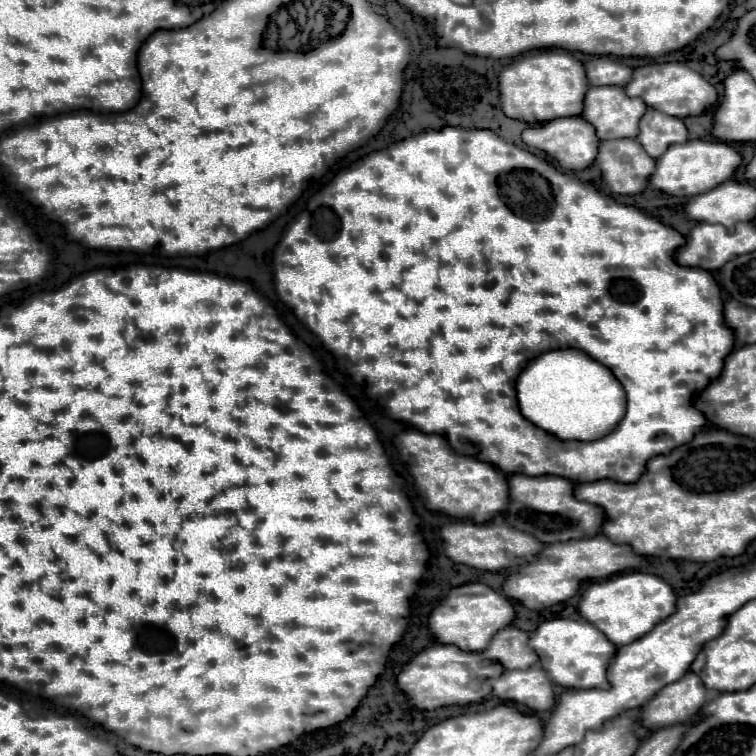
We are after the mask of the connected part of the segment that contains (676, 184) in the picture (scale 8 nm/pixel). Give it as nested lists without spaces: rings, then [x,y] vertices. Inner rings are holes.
[[[689,140],[685,144],[673,144],[663,156],[657,158],[657,166],[655,172],[649,176],[649,182],[653,188],[665,194],[677,198],[689,198],[729,180],[729,176],[735,172],[739,164],[741,164],[741,156],[725,142]]]

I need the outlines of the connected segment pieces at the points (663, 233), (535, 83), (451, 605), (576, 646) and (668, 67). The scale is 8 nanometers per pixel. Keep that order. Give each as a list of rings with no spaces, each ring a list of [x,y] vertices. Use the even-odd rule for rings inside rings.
[[[447,126],[447,128],[441,128],[441,130],[421,132],[421,134],[417,134],[417,136],[405,138],[405,140],[401,140],[384,149],[366,155],[353,163],[350,167],[340,170],[335,174],[335,178],[333,178],[331,182],[311,196],[309,202],[307,202],[307,206],[303,208],[303,214],[299,214],[299,218],[297,218],[293,224],[289,224],[289,230],[285,232],[283,240],[277,244],[279,256],[275,256],[275,290],[277,290],[279,298],[295,312],[295,316],[297,316],[297,318],[321,340],[321,344],[333,354],[333,358],[337,361],[340,371],[348,370],[347,373],[352,376],[355,382],[361,381],[362,378],[367,378],[367,392],[369,392],[385,410],[389,410],[389,412],[393,414],[393,416],[391,416],[393,420],[407,422],[409,426],[413,426],[413,428],[417,428],[417,430],[423,430],[423,432],[427,432],[427,434],[439,434],[439,436],[443,436],[443,438],[449,442],[449,446],[451,446],[457,454],[475,456],[475,458],[479,458],[479,460],[483,460],[483,462],[489,462],[491,466],[495,466],[497,470],[501,470],[501,472],[505,472],[505,474],[527,474],[527,476],[553,474],[553,476],[561,476],[561,478],[567,478],[567,480],[573,480],[573,482],[595,482],[595,480],[609,478],[609,480],[615,480],[615,482],[621,482],[621,484],[629,484],[629,482],[635,482],[635,480],[643,474],[645,462],[647,462],[649,458],[653,458],[653,456],[657,456],[657,454],[667,454],[667,452],[671,452],[671,450],[677,448],[679,444],[689,442],[689,440],[695,436],[695,432],[701,430],[701,412],[693,406],[693,394],[699,392],[699,390],[703,390],[713,378],[717,378],[717,376],[721,374],[721,370],[723,370],[723,360],[725,360],[725,356],[733,350],[733,342],[735,342],[735,340],[733,340],[733,332],[731,332],[731,330],[725,326],[725,322],[723,322],[723,304],[721,304],[721,298],[719,298],[719,286],[715,284],[713,276],[711,276],[709,272],[703,272],[701,268],[683,268],[683,266],[675,264],[673,252],[675,252],[675,248],[683,246],[683,240],[685,240],[685,238],[683,238],[677,230],[673,230],[673,228],[661,224],[661,222],[655,220],[655,218],[649,218],[649,216],[641,214],[641,212],[639,212],[637,208],[633,208],[633,206],[623,206],[623,204],[619,204],[617,200],[613,200],[613,198],[609,198],[609,196],[603,196],[599,190],[589,188],[589,186],[585,186],[583,182],[579,182],[572,172],[567,173],[555,170],[547,160],[537,158],[537,156],[531,154],[529,150],[523,150],[523,148],[511,144],[511,142],[505,142],[505,140],[499,138],[493,130],[465,130],[465,128]],[[517,168],[533,170],[533,172],[529,172],[529,184],[535,184],[535,180],[541,180],[541,176],[543,176],[547,182],[551,182],[551,192],[553,192],[553,196],[555,196],[555,210],[551,210],[551,214],[549,214],[547,218],[541,218],[541,220],[527,220],[527,218],[521,218],[521,216],[513,214],[513,212],[509,210],[509,206],[505,206],[505,204],[523,204],[523,202],[507,202],[507,200],[505,200],[505,196],[511,196],[511,194],[505,194],[505,186],[507,186],[507,182],[511,182],[511,176],[505,176],[505,180],[499,180],[499,194],[501,194],[501,196],[497,194],[497,178],[503,172],[509,172],[513,169],[517,170]],[[555,348],[577,348],[577,350],[583,350],[583,352],[589,354],[593,360],[605,364],[605,366],[615,374],[615,378],[623,384],[623,388],[625,388],[625,392],[627,392],[627,414],[625,414],[625,418],[621,420],[621,424],[613,430],[613,434],[609,434],[609,436],[605,436],[605,438],[599,438],[599,440],[593,440],[593,442],[559,442],[559,440],[551,438],[547,432],[543,432],[541,428],[533,426],[531,422],[527,422],[527,420],[521,416],[521,412],[519,412],[519,408],[517,408],[517,398],[515,398],[515,380],[517,380],[519,372],[523,370],[525,362],[529,362],[531,358],[535,358],[537,354],[541,354],[541,352],[545,352],[545,350],[555,350]]]
[[[563,50],[525,54],[505,66],[499,74],[499,100],[505,116],[529,124],[549,122],[563,116],[579,116],[583,110],[585,92],[587,78],[583,64]]]
[[[463,584],[451,588],[451,592],[429,614],[429,632],[441,644],[453,644],[465,652],[481,652],[493,638],[493,634],[511,624],[515,616],[511,600],[491,590],[485,584]]]
[[[562,617],[545,620],[529,636],[529,646],[555,684],[565,688],[607,688],[607,664],[615,654],[615,646],[593,624]]]
[[[665,62],[665,64],[647,64],[633,72],[633,80],[625,86],[627,96],[635,98],[639,96],[649,108],[663,112],[667,116],[675,118],[687,118],[687,116],[699,116],[705,112],[707,106],[717,102],[717,90],[703,80],[701,74],[693,72],[691,68],[683,66],[681,62]]]

